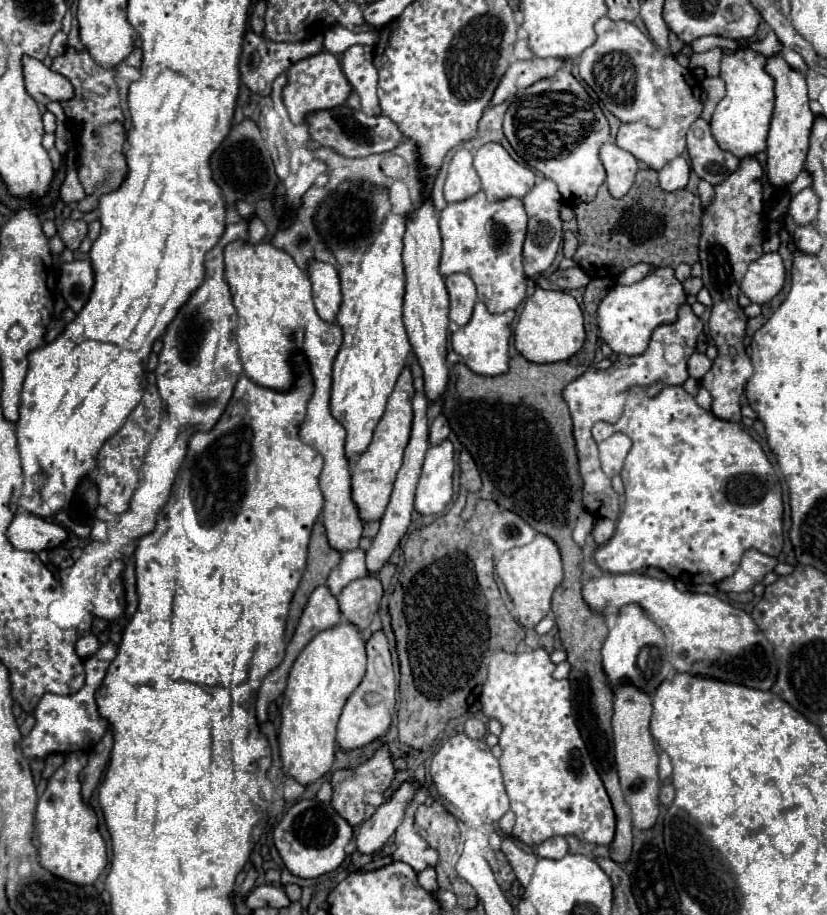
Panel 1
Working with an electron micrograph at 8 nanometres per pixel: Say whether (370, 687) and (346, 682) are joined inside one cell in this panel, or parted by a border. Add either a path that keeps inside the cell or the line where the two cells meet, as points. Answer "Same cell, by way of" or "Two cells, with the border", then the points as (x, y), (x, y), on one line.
Two cells, with the border (337, 748), (336, 729), (343, 706), (347, 702), (347, 698), (351, 696), (365, 677), (367, 663), (366, 641)

